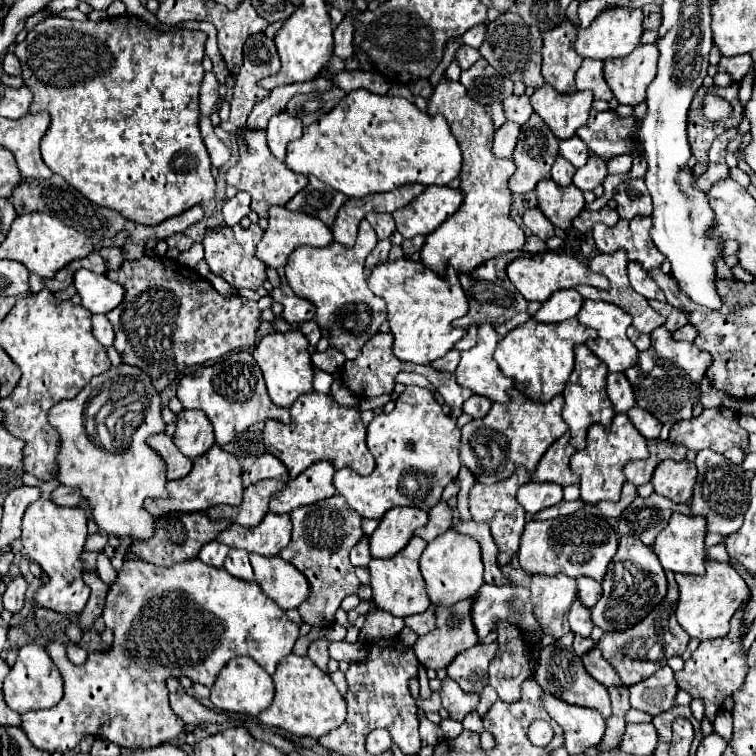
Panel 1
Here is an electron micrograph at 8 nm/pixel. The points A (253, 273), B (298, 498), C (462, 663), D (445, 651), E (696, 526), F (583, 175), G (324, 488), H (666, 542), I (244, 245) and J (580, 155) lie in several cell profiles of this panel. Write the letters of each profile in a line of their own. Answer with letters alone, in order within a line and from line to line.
A I
B G
C
D
E H
F
J

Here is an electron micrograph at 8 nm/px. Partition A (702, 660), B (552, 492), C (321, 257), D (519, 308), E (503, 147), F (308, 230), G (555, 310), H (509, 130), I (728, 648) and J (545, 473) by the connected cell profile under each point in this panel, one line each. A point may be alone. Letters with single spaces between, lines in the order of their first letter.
A I
B
C
D
E H
F
G
J

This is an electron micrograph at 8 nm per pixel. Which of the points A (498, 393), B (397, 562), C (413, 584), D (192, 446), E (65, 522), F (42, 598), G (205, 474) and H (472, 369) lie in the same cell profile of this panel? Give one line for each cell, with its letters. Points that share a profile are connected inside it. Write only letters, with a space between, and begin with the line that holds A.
A H
B C
D
E F
G

